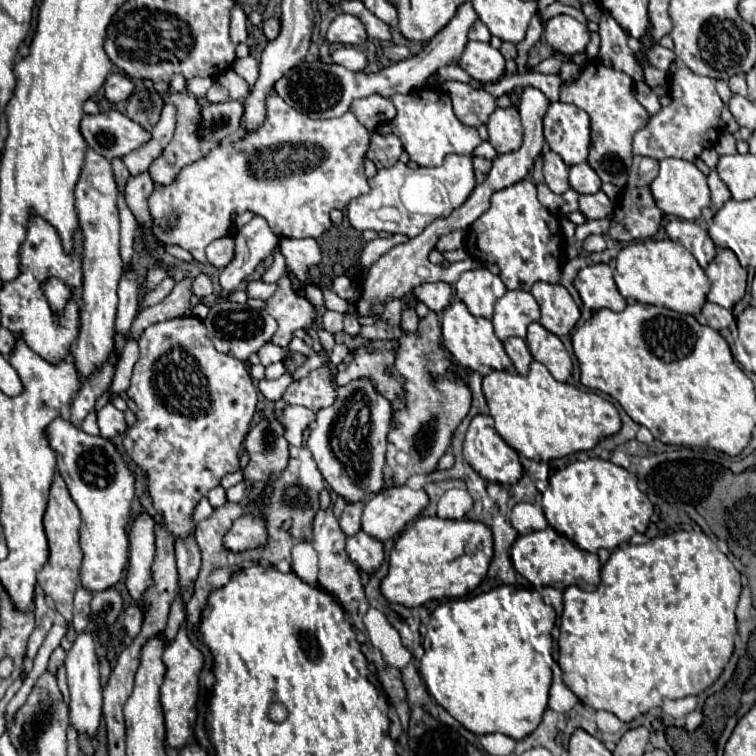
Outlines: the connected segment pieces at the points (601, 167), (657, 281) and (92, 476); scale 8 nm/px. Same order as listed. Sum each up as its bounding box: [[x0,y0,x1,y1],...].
[[561,59,649,189],[615,239,711,315],[45,415,135,591]]

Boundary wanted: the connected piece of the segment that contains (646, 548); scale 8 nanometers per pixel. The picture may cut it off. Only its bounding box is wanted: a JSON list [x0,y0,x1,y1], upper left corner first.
[559,531,741,721]

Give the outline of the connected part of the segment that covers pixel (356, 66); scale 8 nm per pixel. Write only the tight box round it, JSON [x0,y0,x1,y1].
[333,47,367,71]

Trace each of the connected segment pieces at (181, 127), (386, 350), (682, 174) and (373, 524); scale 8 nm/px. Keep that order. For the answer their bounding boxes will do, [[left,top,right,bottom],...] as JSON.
[[149,93,205,187],[335,339,403,411],[651,159,709,219],[361,485,427,541]]

